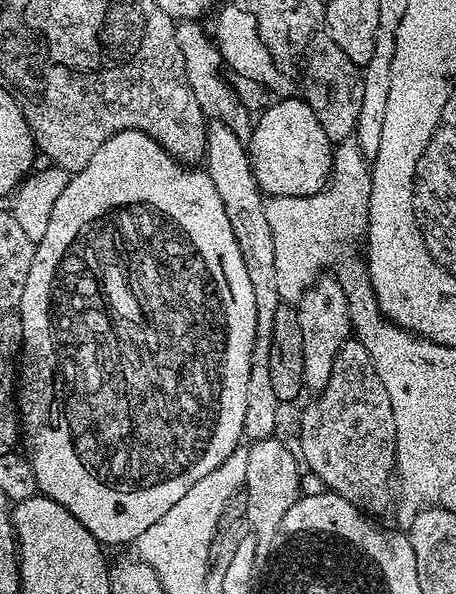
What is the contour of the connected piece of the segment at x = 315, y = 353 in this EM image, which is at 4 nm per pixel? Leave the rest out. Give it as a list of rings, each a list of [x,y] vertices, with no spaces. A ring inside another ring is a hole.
[[[333,275],[319,276],[318,280],[303,293],[296,303],[300,332],[304,334],[304,375],[302,380],[311,394],[317,395],[328,383],[328,375],[332,375],[332,363],[344,347],[346,341],[351,340],[352,326],[350,323],[350,304],[338,278]]]

